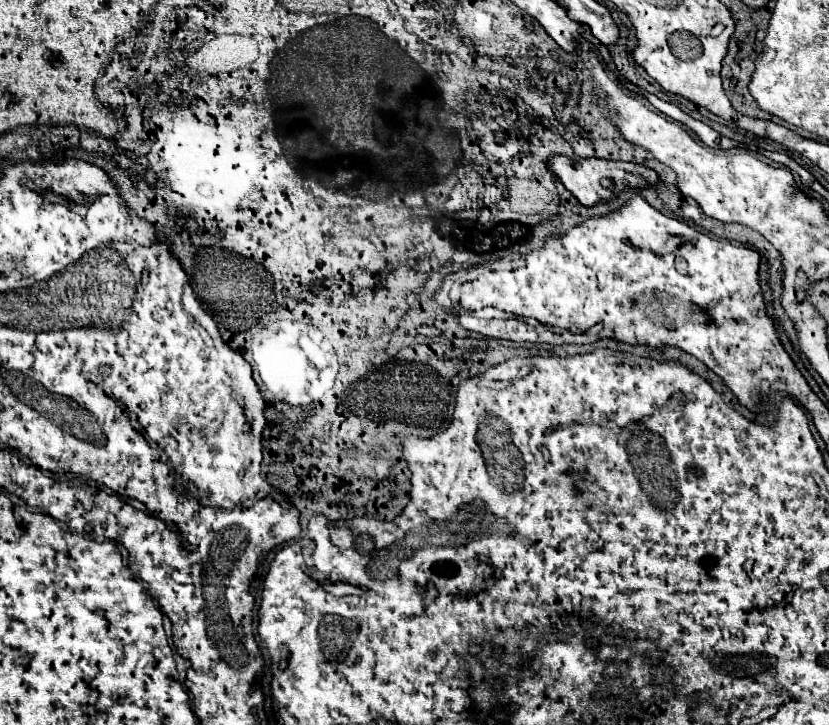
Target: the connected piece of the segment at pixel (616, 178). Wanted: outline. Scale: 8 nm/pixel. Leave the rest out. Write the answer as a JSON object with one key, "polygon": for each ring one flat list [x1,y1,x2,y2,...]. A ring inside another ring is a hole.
{"polygon":[[550,155,548,167,562,181,562,185,586,207,592,207,598,201,608,201,608,199,616,197,620,191,624,191,626,187,642,189,642,187,654,185,658,179,656,171,652,171,644,165,626,163,626,161,612,161,612,159,598,159,598,157,576,159,576,157,568,157,568,155]]}

